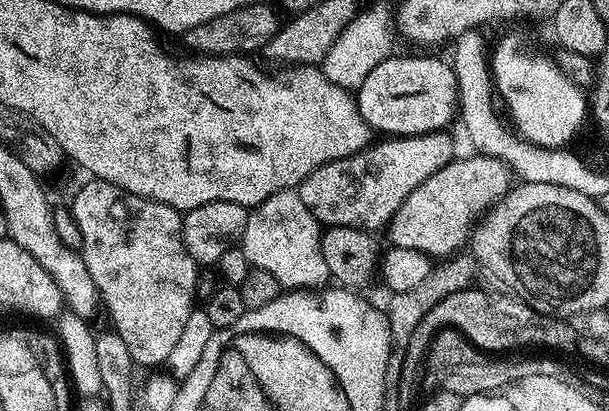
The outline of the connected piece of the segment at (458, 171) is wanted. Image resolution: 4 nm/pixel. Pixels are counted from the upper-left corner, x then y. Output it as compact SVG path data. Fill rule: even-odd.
M459 155L451 164L432 174L431 178L426 178L405 199L404 203L401 204L400 210L393 216L386 227L386 234L388 234L390 240L388 242L393 247L416 250L433 259L440 260L453 254L461 253L465 249L462 247L465 244L467 247L471 243L472 233L479 221L490 212L498 201L503 200L509 194L512 187L512 181L510 181L512 168L510 164L495 156L469 155Z

